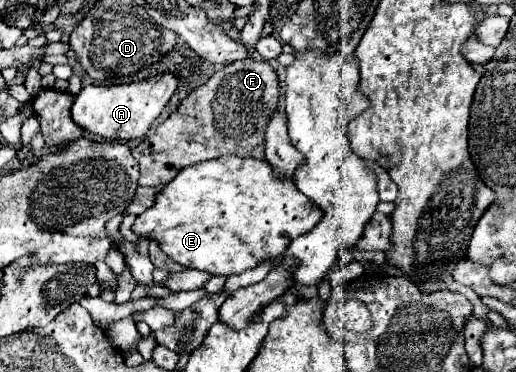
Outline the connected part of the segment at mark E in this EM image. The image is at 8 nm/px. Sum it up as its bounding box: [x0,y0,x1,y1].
[132,154,322,276]

